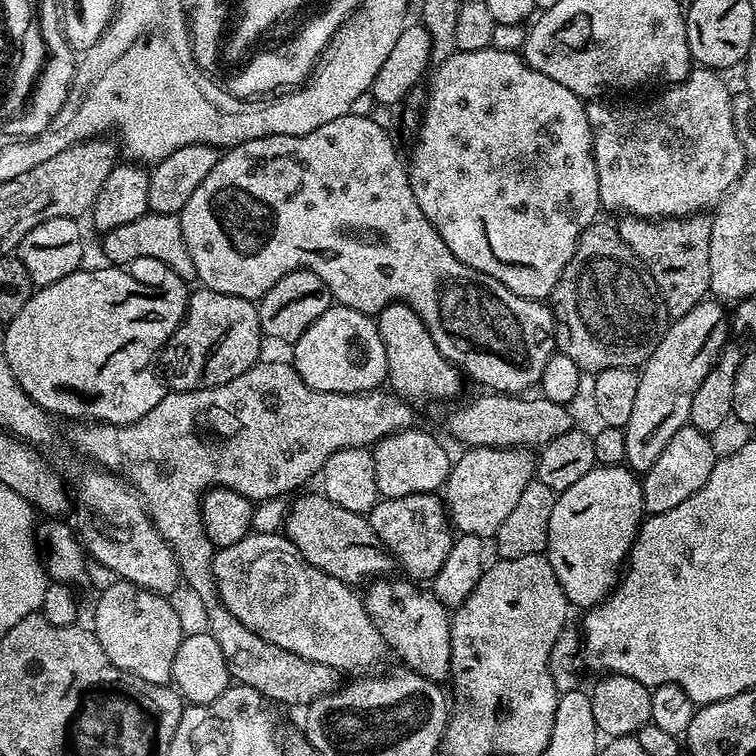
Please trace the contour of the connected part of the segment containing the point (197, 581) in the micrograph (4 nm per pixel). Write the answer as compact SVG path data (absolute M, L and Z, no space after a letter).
M264 358L254 366L250 366L250 370L246 370L246 374L238 374L238 378L230 378L230 382L226 382L222 386L214 386L206 390L190 390L189 392L165 391L162 402L158 402L158 406L154 406L154 410L150 410L150 414L138 418L138 422L134 422L133 424L77 423L73 427L76 429L72 432L72 444L82 455L89 456L92 459L89 461L95 462L99 467L105 468L108 472L115 472L121 480L128 481L136 489L136 495L143 500L145 508L148 509L148 516L152 519L153 526L160 531L162 538L172 547L172 553L176 555L176 560L180 564L183 583L185 585L189 584L192 587L193 594L200 599L200 604L204 607L204 616L208 619L206 631L212 635L214 642L218 642L218 646L222 649L222 658L226 658L229 677L236 684L245 684L254 690L258 690L269 701L277 700L280 704L307 706L319 698L319 696L330 694L340 687L342 683L340 669L334 666L322 666L322 662L310 662L298 654L290 654L290 650L282 650L282 646L274 646L274 642L266 642L266 638L254 634L254 630L250 630L250 626L242 626L242 622L238 622L238 618L234 618L234 614L230 614L230 610L226 610L226 606L220 601L220 591L216 588L216 579L214 578L214 570L212 569L214 549L204 529L202 514L200 513L200 501L203 500L204 493L210 488L229 488L253 502L263 502L265 500L285 497L286 492L300 487L312 475L313 479L323 469L324 463L330 458L330 454L334 454L338 450L346 450L347 448L368 448L369 446L376 445L379 440L386 438L390 434L400 432L403 428L413 427L412 408L413 405L409 401L388 390L373 390L363 394L354 392L342 394L341 392L314 390L310 386L306 386L306 382L302 382L302 378L298 375L295 368L292 367L291 363L284 361L283 364L280 360L267 360L267 358Z

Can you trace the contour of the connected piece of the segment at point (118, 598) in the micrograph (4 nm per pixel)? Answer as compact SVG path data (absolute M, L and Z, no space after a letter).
M116 578L111 582L96 600L91 624L102 650L106 650L106 658L118 670L126 670L134 678L142 678L142 682L167 685L174 670L174 654L178 654L178 646L186 635L175 606L167 595L151 592L128 580Z

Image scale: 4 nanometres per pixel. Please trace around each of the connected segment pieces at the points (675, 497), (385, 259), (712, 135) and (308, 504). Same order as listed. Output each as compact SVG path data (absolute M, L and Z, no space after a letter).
M691 426L678 430L678 434L674 434L674 438L666 442L666 450L658 454L658 462L654 462L654 466L643 473L645 513L662 514L666 510L674 510L678 502L686 502L690 494L706 486L706 478L710 478L710 470L714 470L717 459L709 433L700 432Z
M349 114L342 118L334 118L334 122L326 122L326 126L318 126L318 130L310 130L310 134L301 136L267 136L266 138L254 138L250 142L242 142L238 146L227 149L219 157L217 164L201 184L194 194L190 195L190 200L178 213L180 225L182 226L182 238L186 238L186 250L190 250L190 258L194 258L194 270L196 280L203 287L210 290L218 290L222 294L234 294L238 298L256 302L260 297L278 282L286 274L290 274L299 268L310 270L326 282L330 290L333 301L336 304L344 304L347 308L353 308L359 312L369 314L379 314L388 304L408 304L422 318L426 330L430 330L430 338L434 338L434 346L442 350L442 354L453 366L460 369L465 377L477 380L481 384L481 389L491 390L496 394L524 394L527 388L535 389L542 378L542 370L546 370L546 362L550 362L553 352L557 351L556 346L556 318L552 315L552 309L547 303L522 298L514 294L498 278L490 278L490 274L482 274L466 262L454 258L450 246L442 242L436 227L422 214L422 206L414 198L414 190L408 181L408 170L405 161L400 161L400 156L396 153L396 148L392 145L392 140L388 137L388 132L376 120L371 120L368 116L356 116Z
M696 66L682 83L665 87L661 96L645 104L592 102L587 105L600 203L607 211L609 208L612 212L649 220L688 217L715 209L731 191L744 172L746 157L734 130L733 93L716 76L719 75L715 71Z
M319 491L300 496L290 504L282 528L306 562L346 585L363 585L387 577L391 573L388 571L394 568L391 552L384 547L378 534L374 534L367 515L342 510L342 506L334 506L334 502Z

